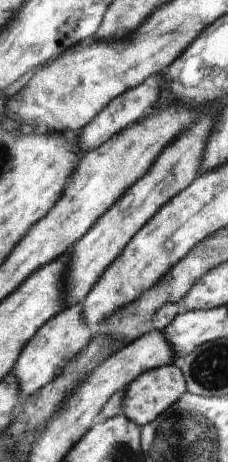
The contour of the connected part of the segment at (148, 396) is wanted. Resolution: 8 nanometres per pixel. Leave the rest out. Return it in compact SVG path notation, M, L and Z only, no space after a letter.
M174 364L162 366L126 387L123 413L143 428L178 402L184 393L187 393L187 382L183 370Z

